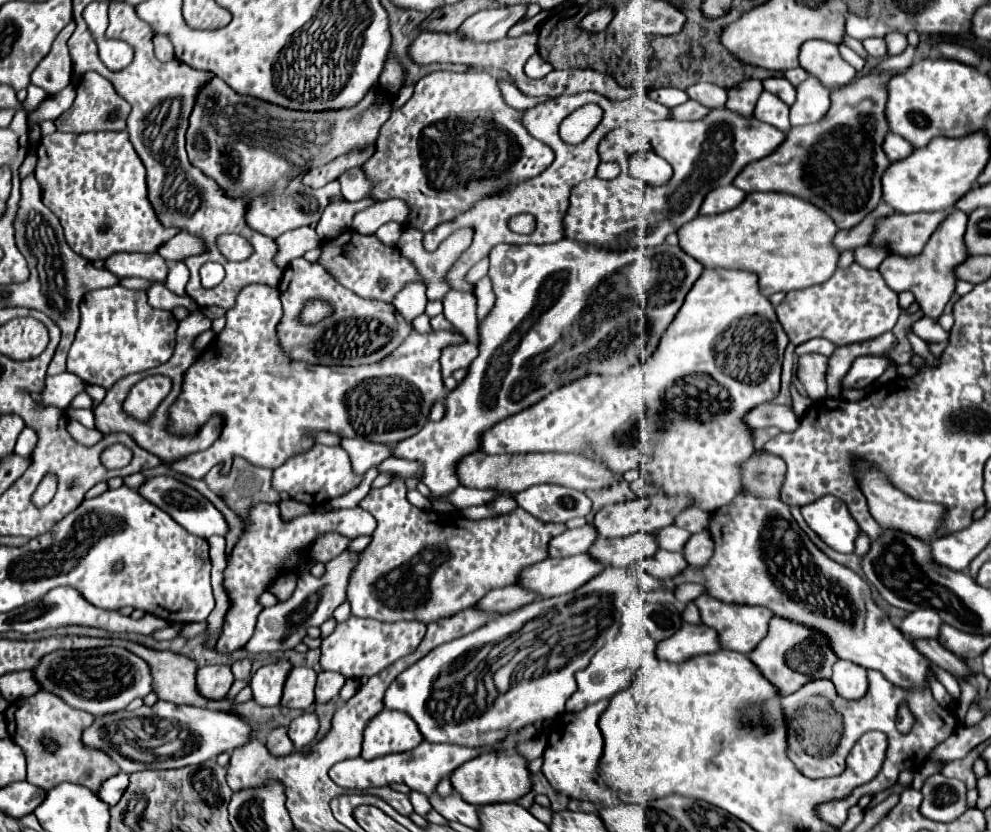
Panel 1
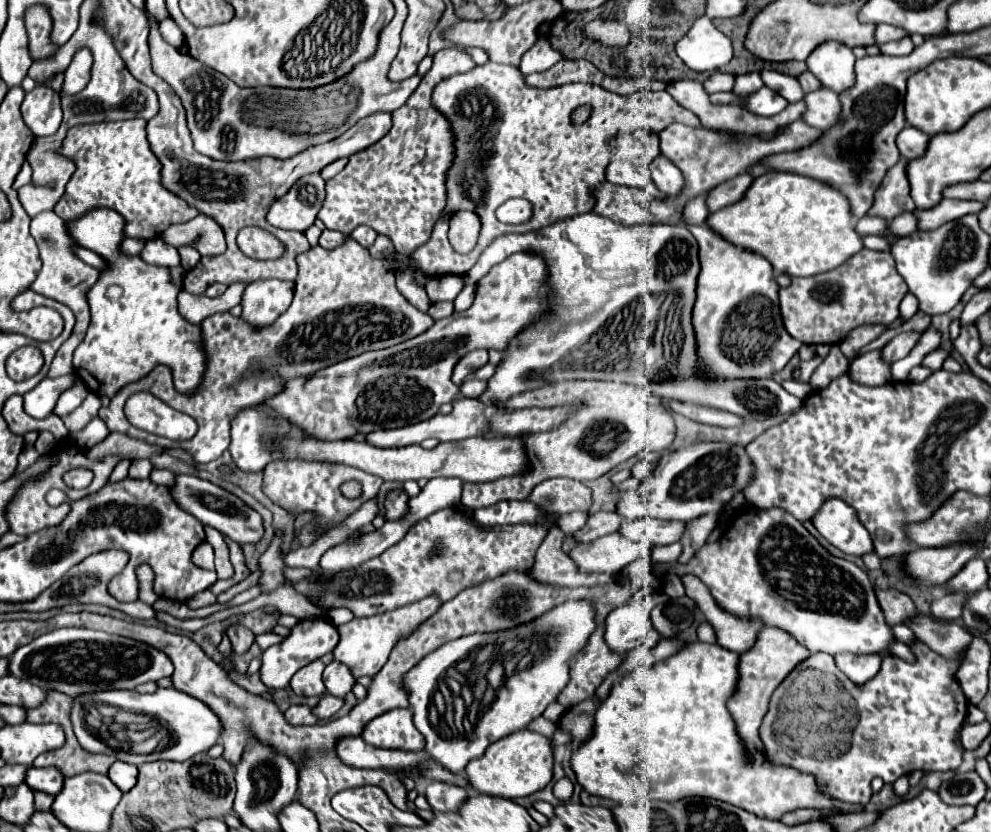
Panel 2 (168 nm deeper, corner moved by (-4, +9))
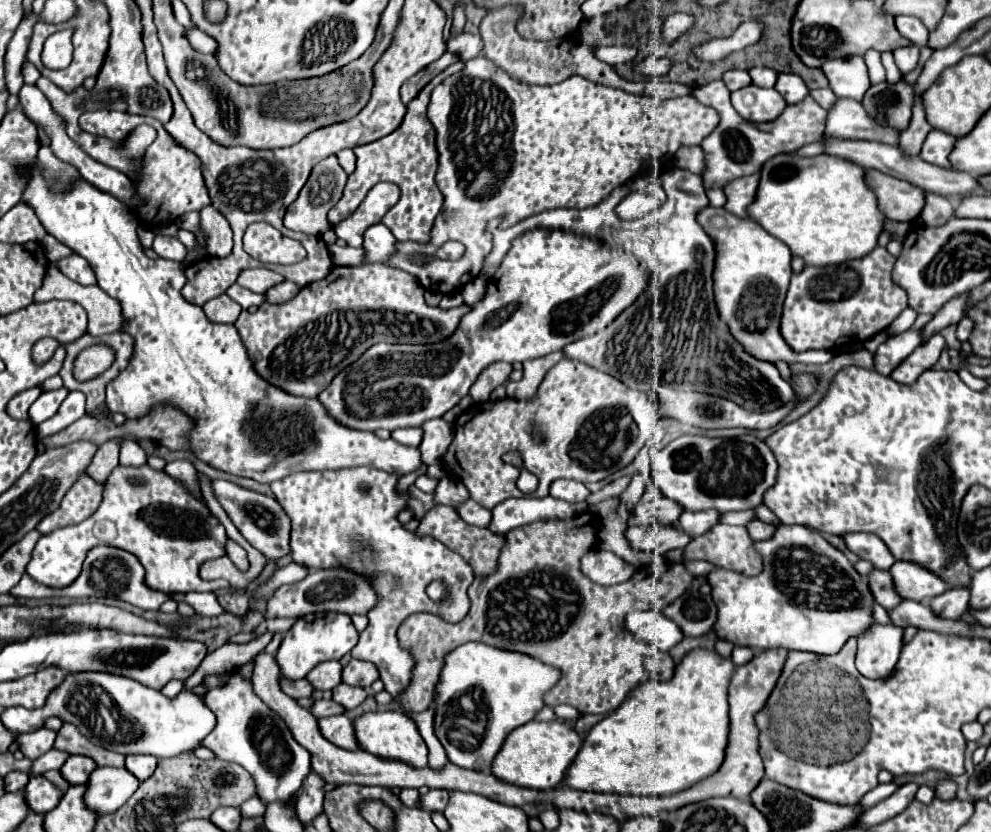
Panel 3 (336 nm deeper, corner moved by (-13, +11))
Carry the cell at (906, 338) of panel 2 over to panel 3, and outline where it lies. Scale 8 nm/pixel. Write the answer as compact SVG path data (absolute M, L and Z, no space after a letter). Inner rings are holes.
M958 296L958 298L950 300L950 302L948 302L938 314L934 314L934 318L920 330L922 340L926 342L932 334L944 330L946 326L950 326L950 324L958 324L960 318L962 318L962 310L964 310L964 306L966 306L966 296Z

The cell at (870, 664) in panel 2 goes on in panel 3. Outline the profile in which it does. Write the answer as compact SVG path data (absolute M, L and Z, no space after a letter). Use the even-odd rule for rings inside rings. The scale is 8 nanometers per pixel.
M874 624L858 638L856 668L866 678L886 678L894 670L902 648L902 628Z

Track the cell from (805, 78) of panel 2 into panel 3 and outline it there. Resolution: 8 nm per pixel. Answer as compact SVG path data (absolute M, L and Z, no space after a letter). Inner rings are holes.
M818 88L818 90L810 90L810 96L822 106L822 108L830 108L832 104L834 104L834 100L836 100L836 96L834 96L834 92L830 90L830 88Z

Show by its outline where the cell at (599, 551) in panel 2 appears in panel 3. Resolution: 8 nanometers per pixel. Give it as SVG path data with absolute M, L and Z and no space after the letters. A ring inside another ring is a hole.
M662 524L634 526L634 528L628 528L624 536L632 550L656 552L656 554L666 554L668 550L684 548L692 540L676 526L662 526Z

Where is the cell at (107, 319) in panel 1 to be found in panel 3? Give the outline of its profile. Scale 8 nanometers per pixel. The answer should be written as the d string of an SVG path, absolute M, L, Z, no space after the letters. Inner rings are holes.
M36 166L22 200L36 210L36 216L40 218L48 234L52 234L90 262L96 272L98 286L122 304L124 324L120 332L126 332L134 338L134 352L130 356L130 364L106 386L106 404L112 412L122 412L128 418L136 418L146 414L156 402L174 402L176 406L186 410L186 414L196 418L196 428L192 430L190 440L194 446L192 452L200 460L222 472L252 478L264 484L300 470L374 466L378 470L396 472L398 476L402 476L416 472L422 466L418 448L398 444L392 438L380 440L374 432L350 430L346 426L340 426L326 414L324 406L318 400L286 394L284 390L262 380L254 372L236 328L232 324L210 322L204 316L202 308L184 300L184 266L172 260L150 260L144 254L136 232L138 220L112 194L94 188L86 180L78 180L76 184L72 184L66 194L50 194L48 182L40 176L40 168Z

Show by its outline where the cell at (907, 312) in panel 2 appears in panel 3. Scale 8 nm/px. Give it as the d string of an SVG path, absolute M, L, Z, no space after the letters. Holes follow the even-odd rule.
M908 306L888 328L886 328L886 332L888 334L900 334L900 332L906 332L906 330L910 330L910 326L914 324L914 320L916 320L916 312Z

